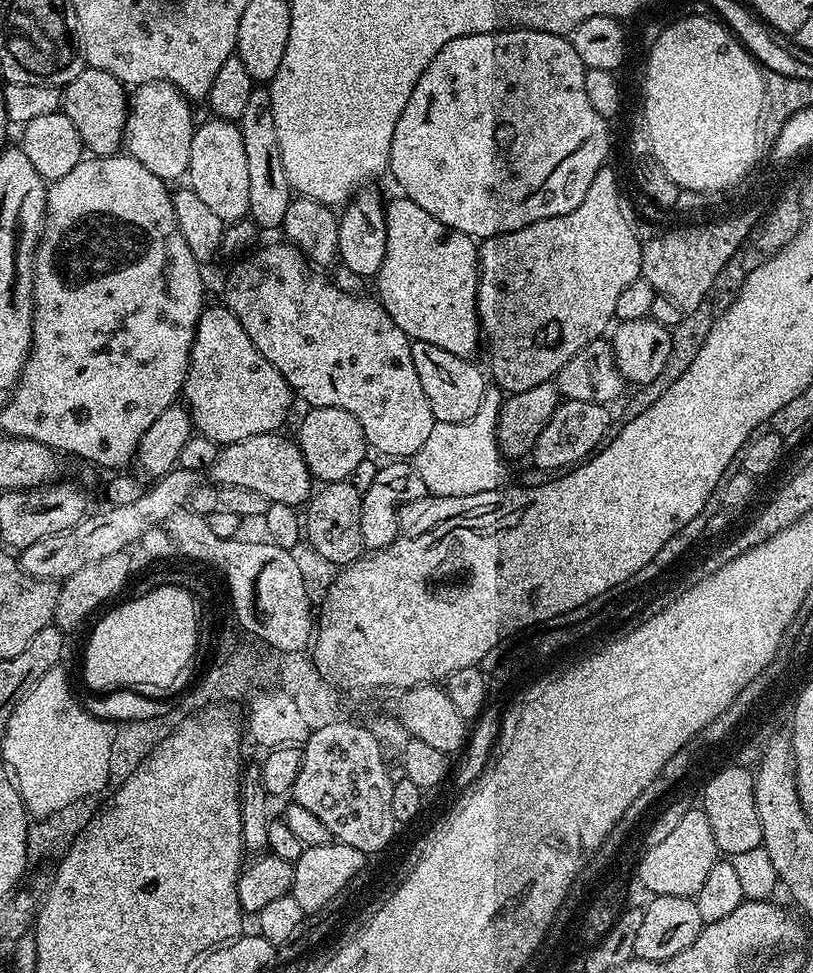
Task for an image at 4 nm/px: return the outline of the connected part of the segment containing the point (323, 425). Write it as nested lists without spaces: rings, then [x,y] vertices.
[[[338,406],[309,407],[307,411],[300,420],[300,429],[294,433],[294,439],[300,445],[300,453],[313,481],[326,485],[348,480],[358,462],[362,462],[370,452],[362,426],[358,426],[358,418],[354,418],[350,410],[338,410]]]

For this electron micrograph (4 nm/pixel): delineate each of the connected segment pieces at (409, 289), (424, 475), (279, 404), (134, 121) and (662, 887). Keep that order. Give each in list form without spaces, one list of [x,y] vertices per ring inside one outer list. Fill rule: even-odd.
[[[389,199],[384,209],[386,254],[374,277],[375,295],[412,340],[434,342],[450,354],[475,357],[476,347],[482,344],[476,314],[477,241],[438,222],[413,200],[399,199]]]
[[[485,387],[482,406],[478,406],[478,414],[474,414],[470,422],[436,423],[434,430],[430,430],[422,450],[418,450],[414,457],[418,478],[426,482],[429,494],[442,498],[466,498],[470,494],[482,494],[505,487],[506,461],[500,455],[500,447],[496,441],[496,423],[505,399],[505,393],[499,388]]]
[[[226,306],[220,308],[205,307],[204,313],[196,323],[194,342],[188,359],[188,373],[184,379],[182,400],[187,405],[193,429],[199,435],[213,440],[218,446],[242,442],[242,438],[250,438],[267,432],[275,433],[284,424],[288,411],[292,408],[294,393],[292,387],[278,374],[278,370],[250,342],[246,330],[242,330],[242,322],[234,318],[234,314]]]
[[[150,82],[131,89],[128,102],[128,121],[124,127],[127,155],[133,156],[150,174],[160,180],[183,181],[190,166],[190,142],[198,124],[192,121],[193,105],[173,84]]]
[[[696,806],[696,808],[692,808],[689,812],[684,812],[680,817],[676,820],[676,825],[673,826],[672,829],[669,830],[668,833],[665,834],[664,837],[661,838],[657,844],[652,844],[648,849],[644,852],[644,857],[640,860],[640,865],[637,866],[636,872],[640,875],[640,884],[642,887],[648,891],[648,894],[652,896],[691,896],[695,897],[695,894],[698,890],[702,890],[702,882],[706,882],[706,877],[710,874],[710,869],[716,865],[718,859],[718,853],[716,850],[716,843],[714,842],[714,830],[710,830],[710,818],[706,818],[706,814],[704,813],[703,807]]]

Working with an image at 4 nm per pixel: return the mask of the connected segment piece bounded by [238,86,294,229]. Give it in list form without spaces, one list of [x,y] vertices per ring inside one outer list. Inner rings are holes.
[[[253,87],[246,105],[246,114],[238,121],[242,134],[242,146],[246,146],[246,171],[250,177],[250,206],[248,216],[252,224],[261,228],[279,229],[286,210],[294,199],[288,186],[286,170],[282,170],[282,154],[278,150],[278,130],[274,130],[272,93],[267,87]]]

